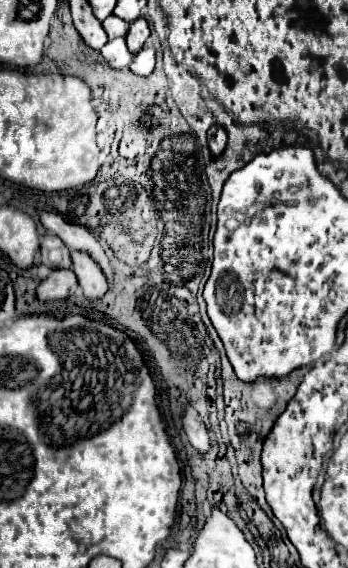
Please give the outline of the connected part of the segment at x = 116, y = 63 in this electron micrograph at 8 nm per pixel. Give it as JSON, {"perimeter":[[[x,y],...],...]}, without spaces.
{"perimeter":[[[116,37],[112,41],[108,41],[102,49],[100,49],[102,57],[108,61],[110,67],[114,69],[122,69],[122,67],[128,67],[130,61],[132,61],[132,53],[128,51],[126,47],[126,39],[124,37]]]}

